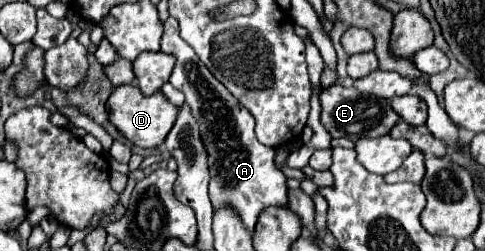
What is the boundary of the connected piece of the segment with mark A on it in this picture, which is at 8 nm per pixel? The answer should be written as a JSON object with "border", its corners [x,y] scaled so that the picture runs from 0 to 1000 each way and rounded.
{"border":[[[348,68],[336,96],[334,203],[367,227],[351,331],[384,378],[384,410],[396,426],[400,466],[412,482],[412,538],[429,594],[433,649],[433,793],[441,825],[478,817],[491,833],[507,912],[524,912],[540,833],[557,817],[590,825],[590,729],[586,689],[565,657],[565,594],[540,578],[524,538],[524,466],[511,434],[491,418],[491,394],[441,315],[429,267],[408,235],[400,195],[371,147],[367,84]]]}

